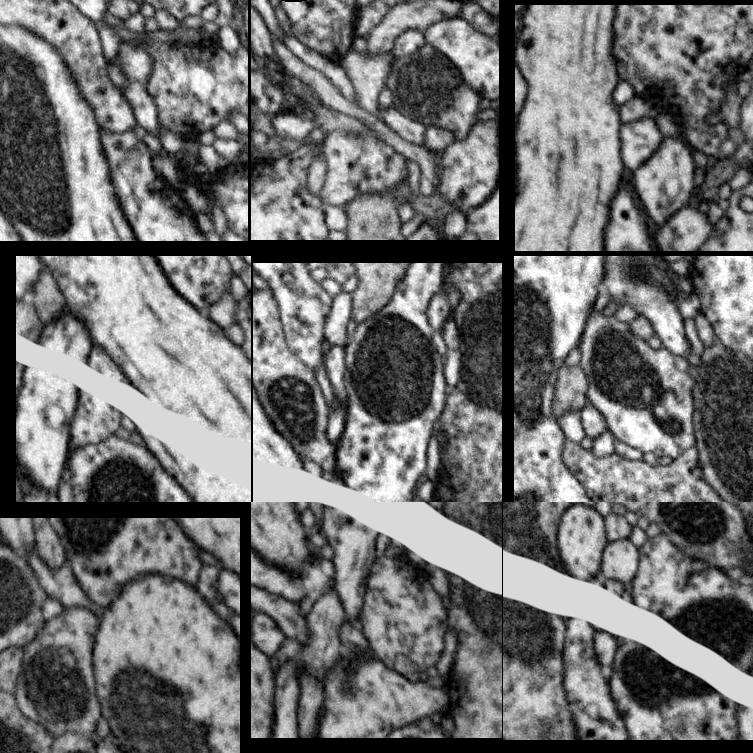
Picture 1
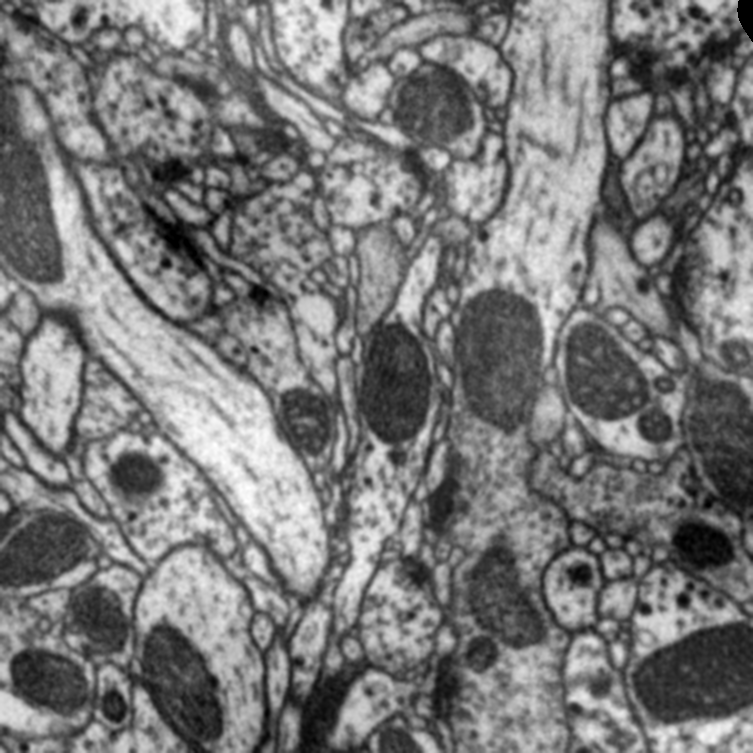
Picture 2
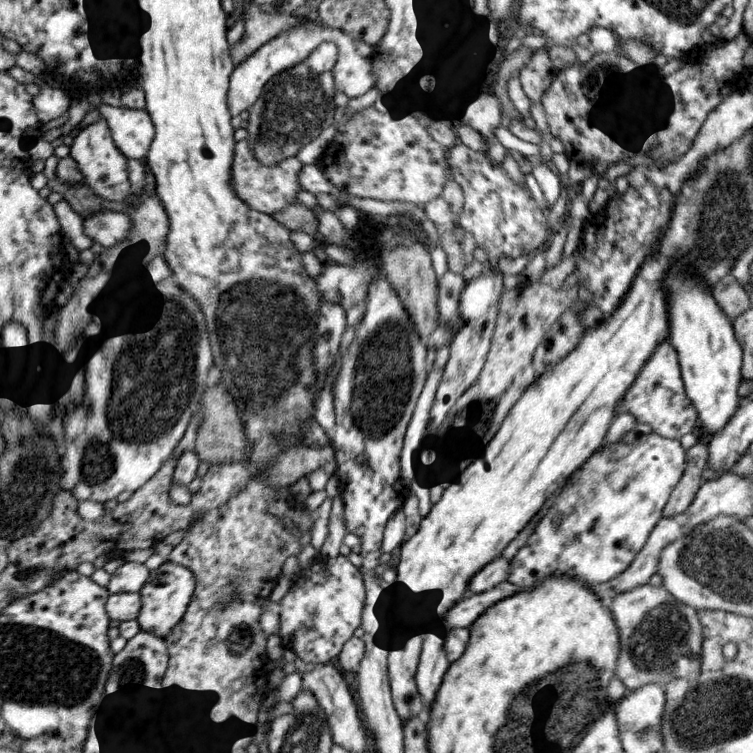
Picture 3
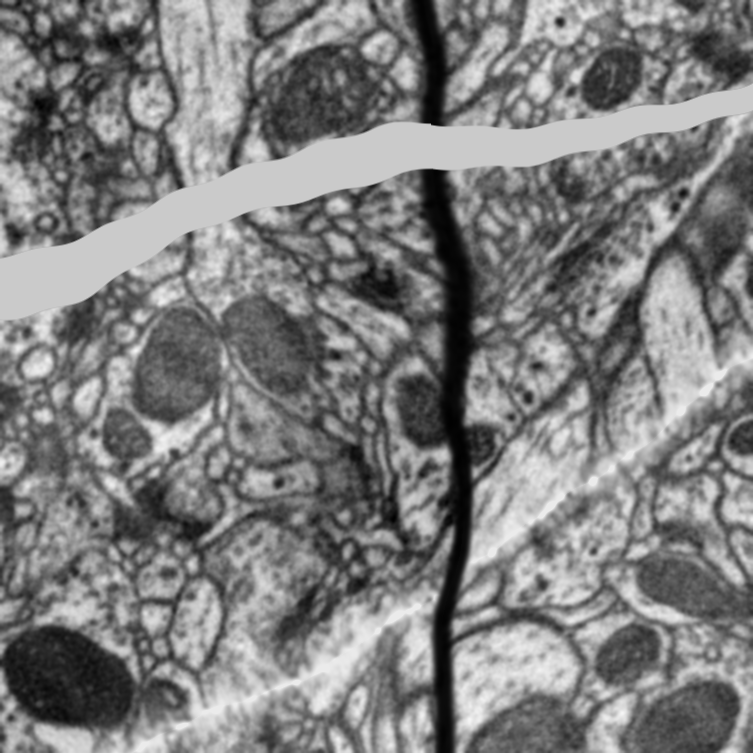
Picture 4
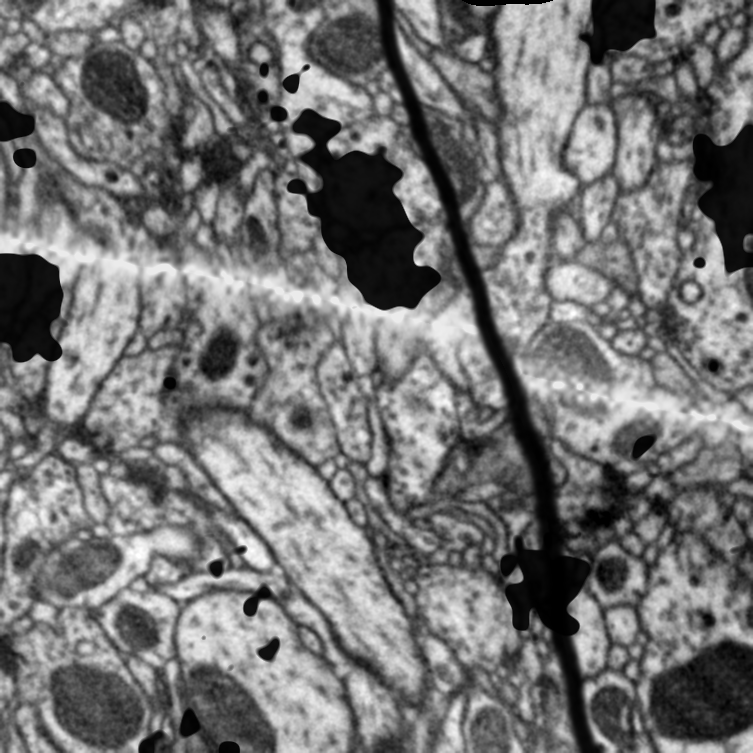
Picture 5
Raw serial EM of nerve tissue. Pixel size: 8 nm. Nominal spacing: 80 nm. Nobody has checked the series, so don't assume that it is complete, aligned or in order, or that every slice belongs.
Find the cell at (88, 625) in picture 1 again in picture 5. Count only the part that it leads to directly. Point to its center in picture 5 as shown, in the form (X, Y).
(141, 624)

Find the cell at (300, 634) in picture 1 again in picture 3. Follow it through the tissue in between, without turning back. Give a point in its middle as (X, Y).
(463, 613)

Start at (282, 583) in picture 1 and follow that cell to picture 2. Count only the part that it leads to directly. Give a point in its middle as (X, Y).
(256, 561)

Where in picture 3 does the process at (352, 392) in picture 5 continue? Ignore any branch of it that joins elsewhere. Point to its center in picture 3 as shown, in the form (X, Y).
(469, 348)

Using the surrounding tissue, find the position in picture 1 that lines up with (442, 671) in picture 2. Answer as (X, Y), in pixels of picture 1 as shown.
(456, 673)

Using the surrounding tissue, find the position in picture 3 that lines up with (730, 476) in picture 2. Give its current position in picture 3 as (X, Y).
(23, 519)

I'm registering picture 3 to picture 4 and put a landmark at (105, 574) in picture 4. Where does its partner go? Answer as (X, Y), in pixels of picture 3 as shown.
(71, 581)

